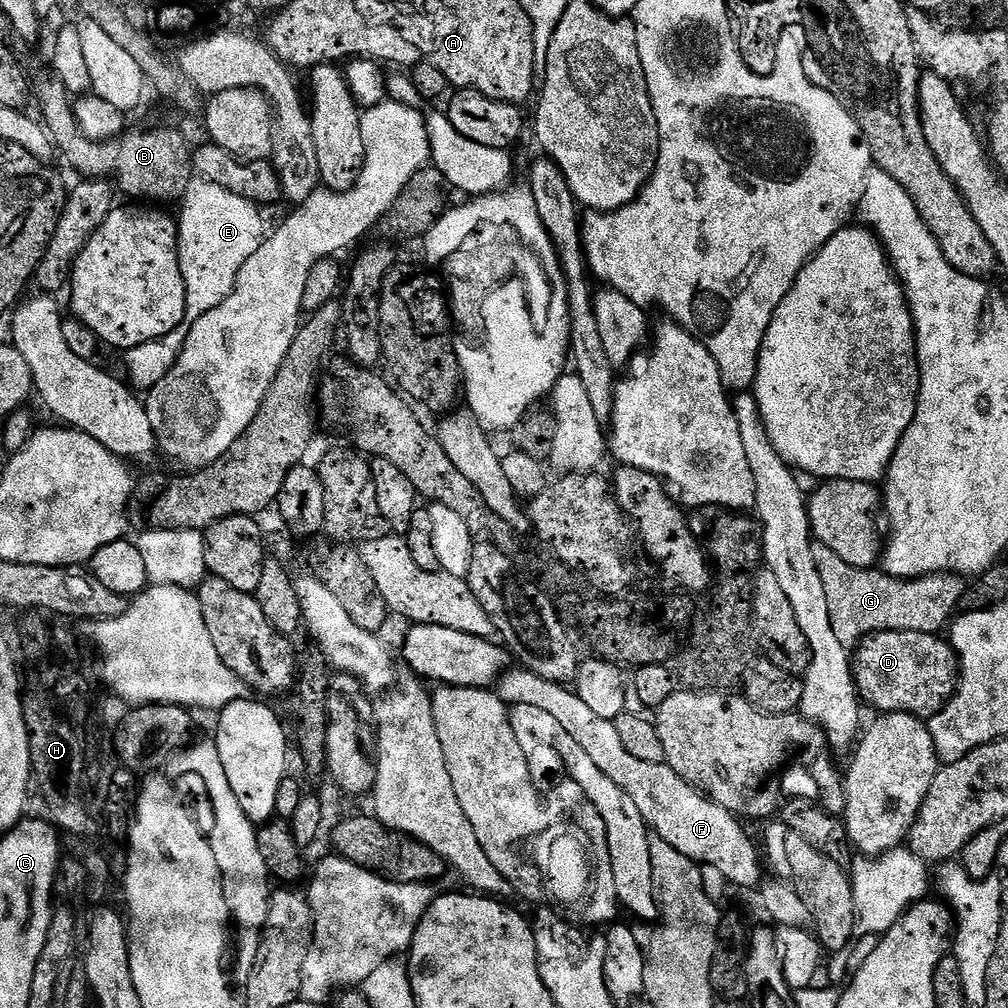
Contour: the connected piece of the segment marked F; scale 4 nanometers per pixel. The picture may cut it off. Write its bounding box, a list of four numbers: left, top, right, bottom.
[498,671,761,888]

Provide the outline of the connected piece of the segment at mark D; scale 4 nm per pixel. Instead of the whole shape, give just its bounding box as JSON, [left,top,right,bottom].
[852,632,962,718]

